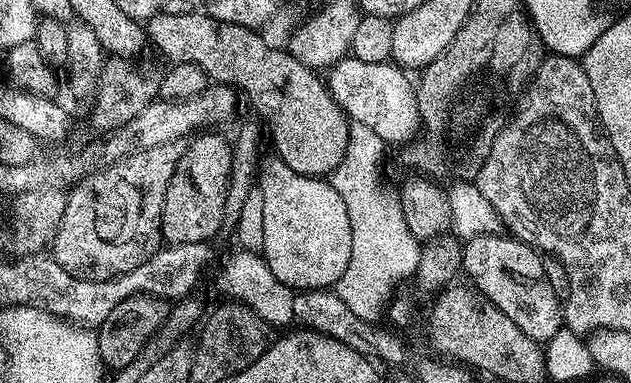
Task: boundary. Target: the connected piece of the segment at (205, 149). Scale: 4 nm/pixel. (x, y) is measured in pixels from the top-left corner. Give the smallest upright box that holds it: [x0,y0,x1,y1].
[161,132,233,246]

